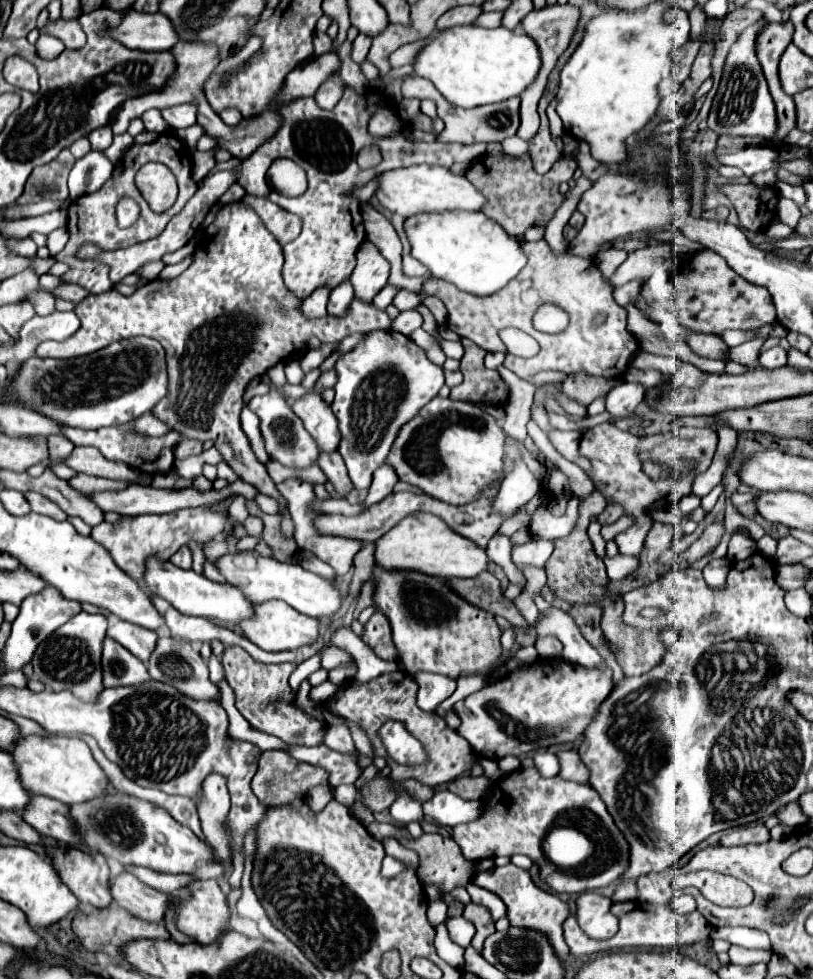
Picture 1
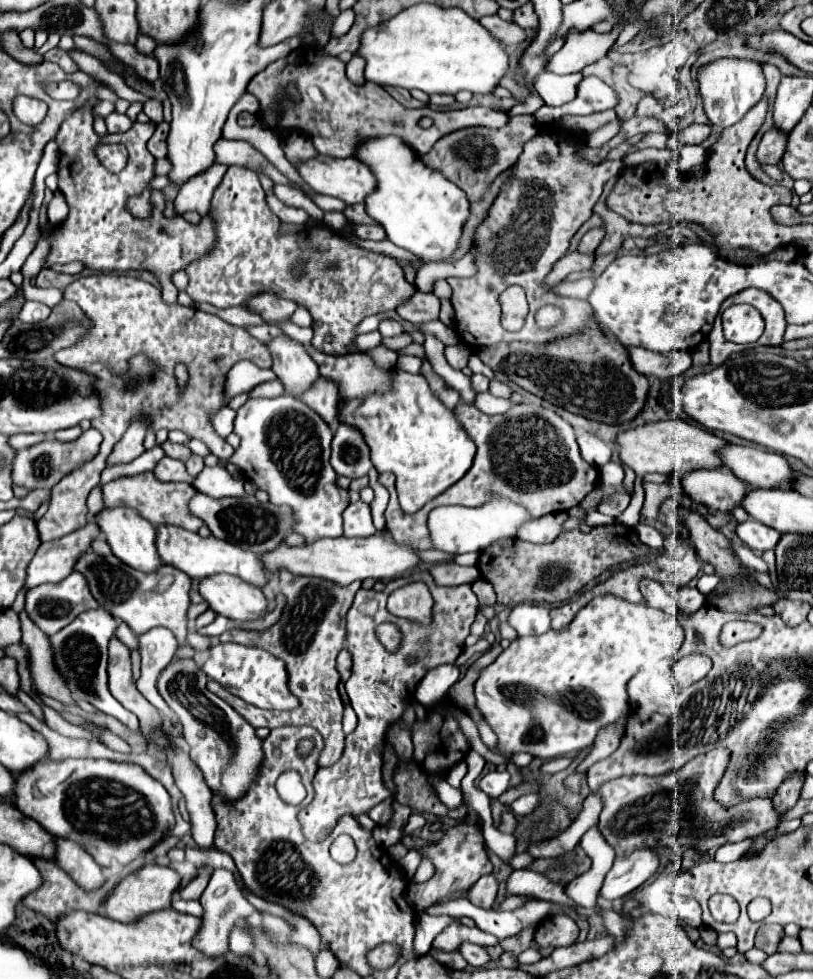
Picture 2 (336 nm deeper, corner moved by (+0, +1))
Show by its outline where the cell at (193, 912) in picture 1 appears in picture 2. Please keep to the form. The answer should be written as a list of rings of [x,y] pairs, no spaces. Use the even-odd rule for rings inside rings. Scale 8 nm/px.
[[[145,865],[141,871],[121,879],[121,883],[109,895],[109,901],[105,901],[105,915],[121,923],[135,923],[153,911],[171,907],[173,893],[179,891],[179,887],[181,887],[181,877],[177,871],[161,865]]]

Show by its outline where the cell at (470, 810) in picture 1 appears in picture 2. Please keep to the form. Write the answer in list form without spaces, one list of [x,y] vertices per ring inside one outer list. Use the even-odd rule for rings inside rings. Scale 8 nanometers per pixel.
[[[527,793],[527,795],[523,795],[523,797],[519,797],[517,801],[513,801],[511,805],[509,805],[509,809],[513,811],[513,813],[521,813],[521,815],[531,815],[533,813],[533,809],[539,805],[539,797],[535,795],[535,793]]]

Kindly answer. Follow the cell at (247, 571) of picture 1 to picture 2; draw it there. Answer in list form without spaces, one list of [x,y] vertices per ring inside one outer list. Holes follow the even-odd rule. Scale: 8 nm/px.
[[[169,525],[157,527],[157,551],[161,553],[163,563],[175,565],[183,573],[187,573],[191,579],[205,579],[205,577],[211,577],[213,573],[229,573],[229,575],[241,577],[243,581],[251,583],[253,587],[263,589],[273,577],[273,573],[265,567],[261,555],[245,551],[227,541],[215,539],[213,535],[203,539],[197,533],[189,533],[187,529],[177,529],[177,527],[169,527]]]

